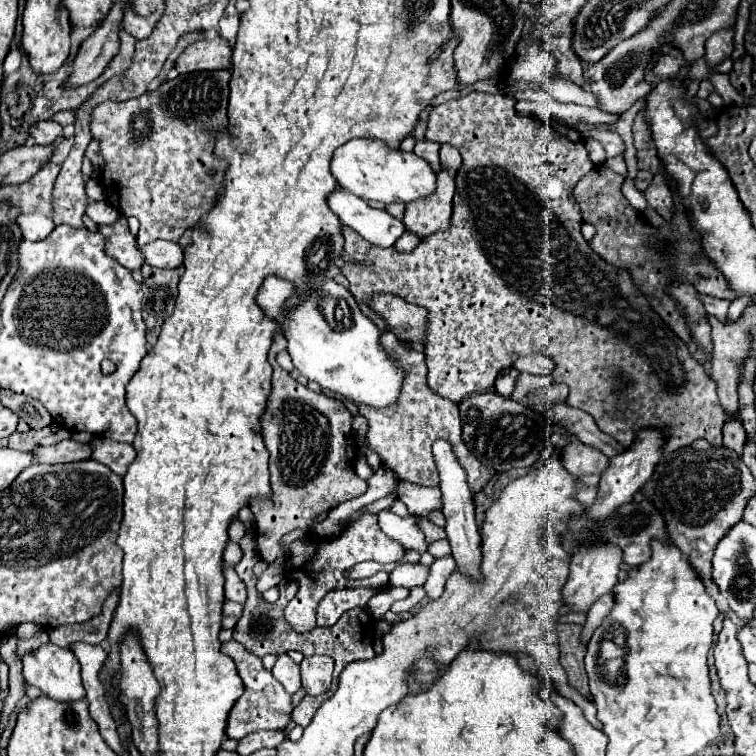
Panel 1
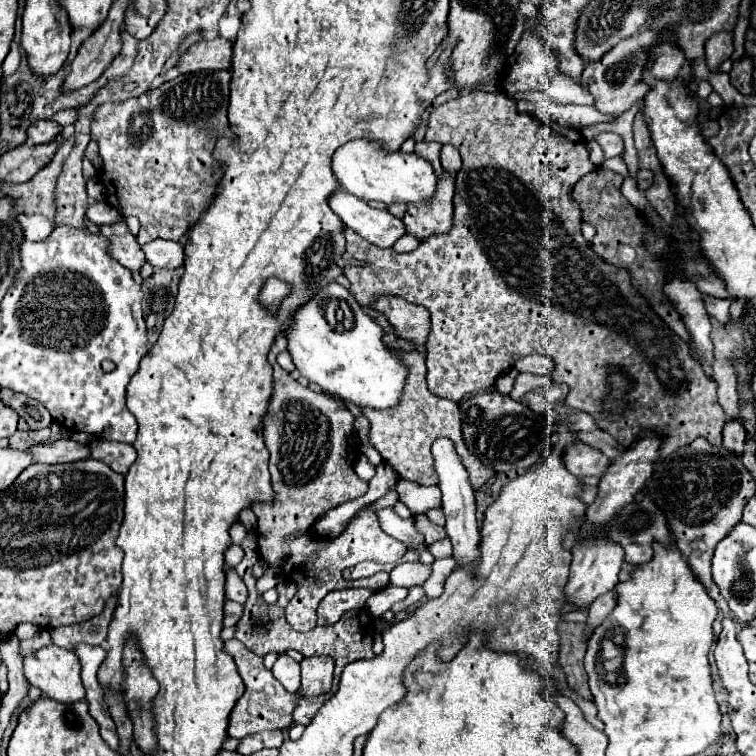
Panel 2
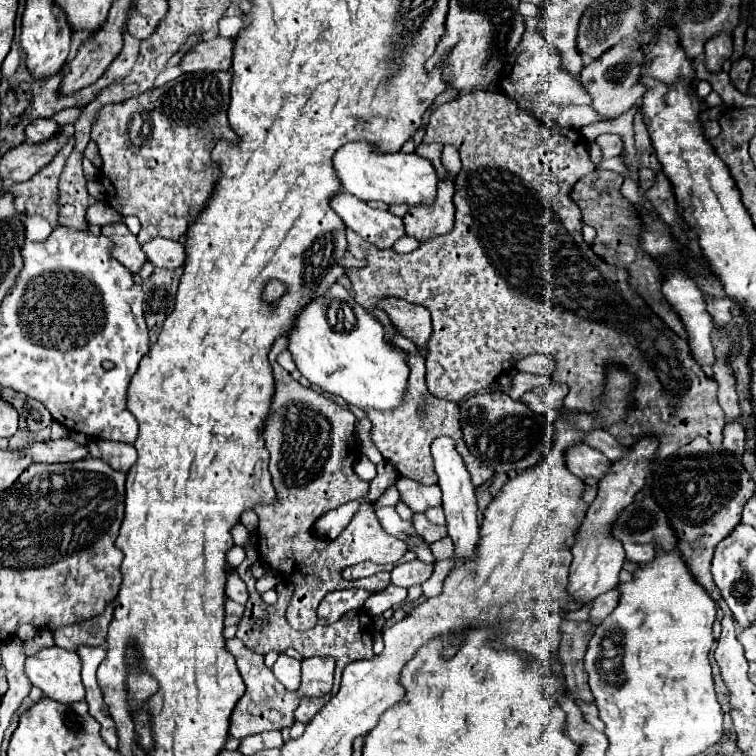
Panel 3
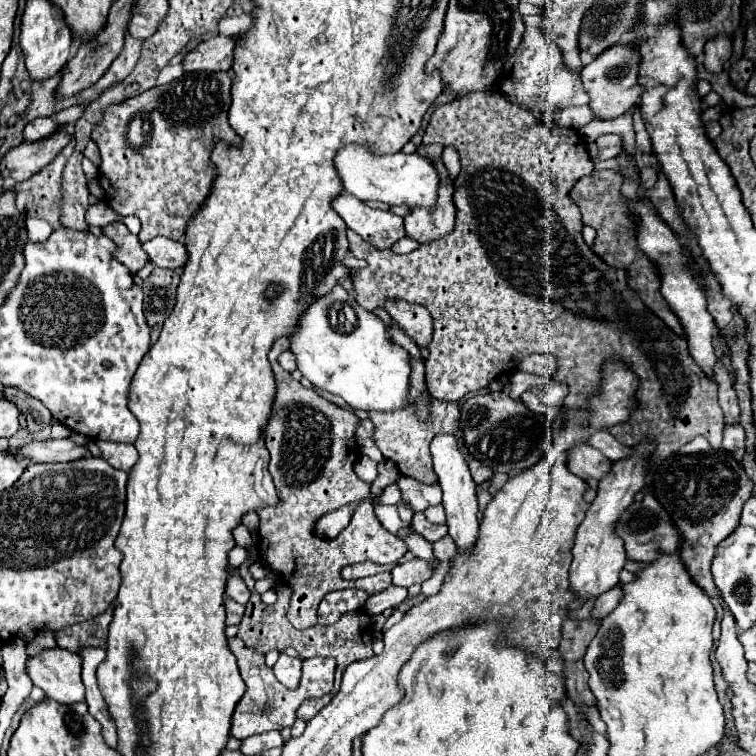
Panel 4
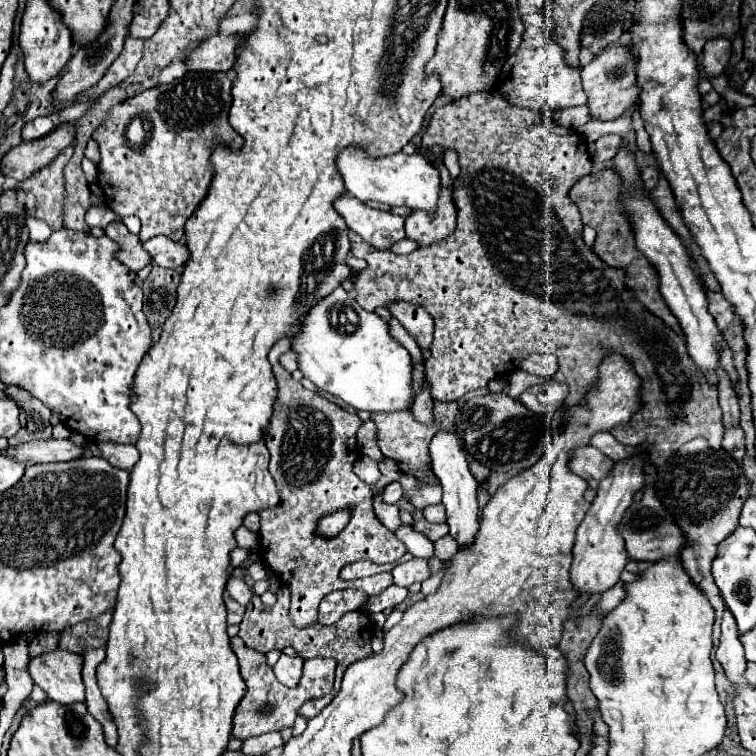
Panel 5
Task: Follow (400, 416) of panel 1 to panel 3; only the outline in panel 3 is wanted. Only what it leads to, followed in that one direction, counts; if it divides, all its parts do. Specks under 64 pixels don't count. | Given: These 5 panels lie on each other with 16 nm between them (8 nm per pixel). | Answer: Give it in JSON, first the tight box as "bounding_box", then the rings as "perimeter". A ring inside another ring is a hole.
{"bounding_box":[364,354,494,488],"perimeter":[[[408,354],[408,368],[410,368],[408,396],[404,396],[404,404],[400,404],[400,408],[394,408],[394,410],[388,410],[388,412],[364,410],[366,418],[372,422],[372,432],[370,432],[372,444],[380,450],[380,454],[386,458],[386,462],[390,462],[396,468],[396,472],[402,478],[410,478],[410,480],[416,480],[420,484],[436,484],[438,476],[434,472],[430,444],[438,436],[450,436],[450,438],[456,440],[456,450],[460,450],[460,456],[462,456],[462,460],[464,460],[464,464],[470,472],[472,484],[476,488],[482,486],[486,480],[490,480],[494,476],[494,470],[480,464],[480,460],[476,460],[468,452],[468,448],[462,440],[458,404],[450,402],[450,400],[440,400],[440,398],[436,398],[428,392],[428,388],[426,388],[426,366],[424,366],[424,356],[422,354],[416,354],[416,356]],[[420,406],[428,412],[428,416],[424,416],[424,418],[418,416]]]}

